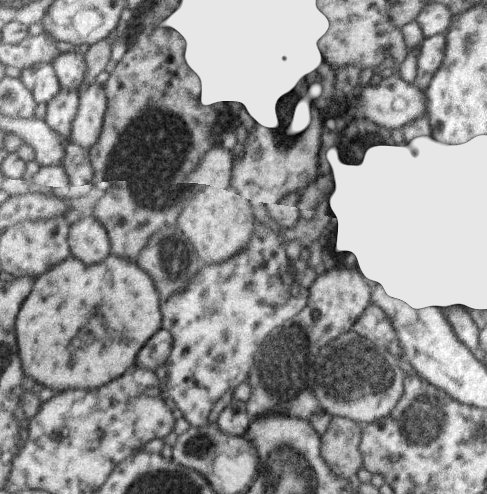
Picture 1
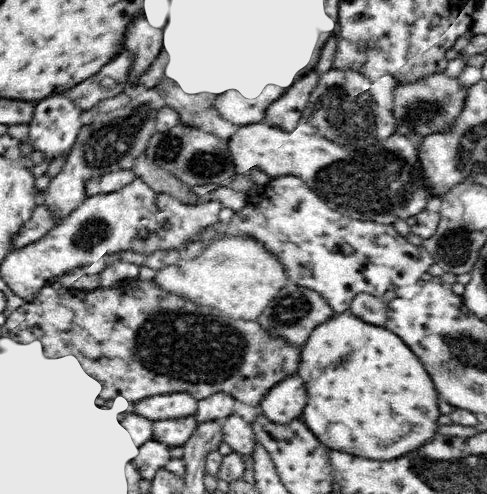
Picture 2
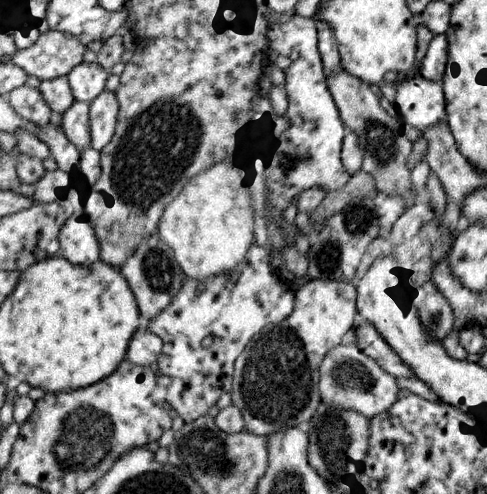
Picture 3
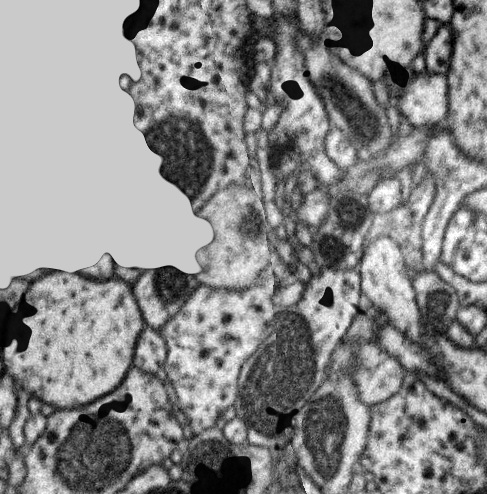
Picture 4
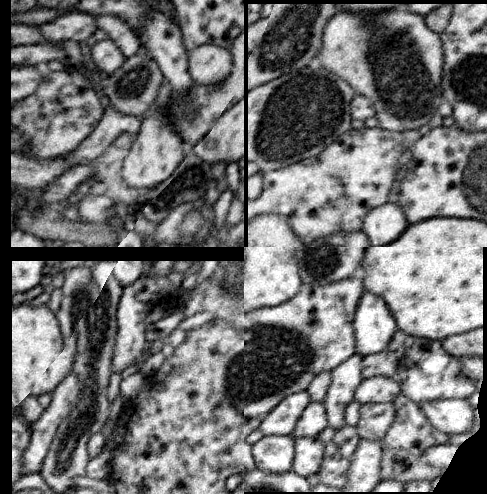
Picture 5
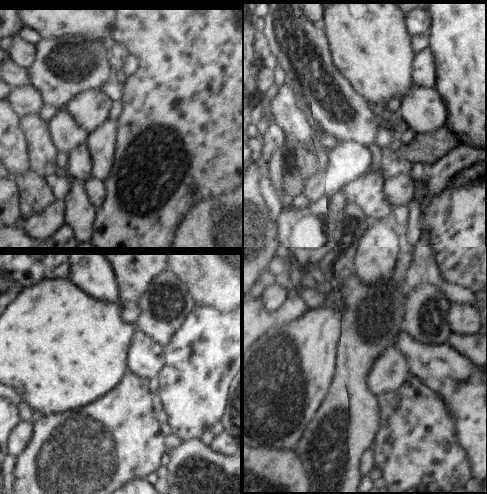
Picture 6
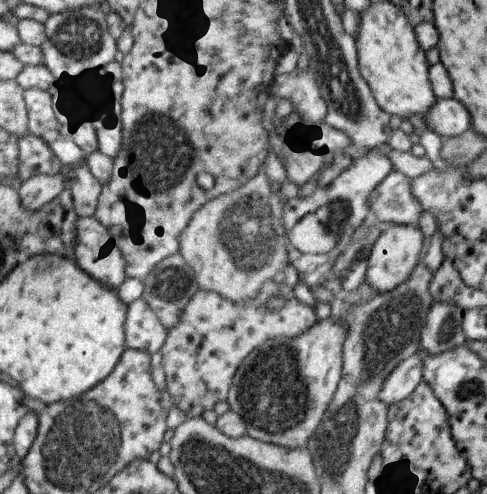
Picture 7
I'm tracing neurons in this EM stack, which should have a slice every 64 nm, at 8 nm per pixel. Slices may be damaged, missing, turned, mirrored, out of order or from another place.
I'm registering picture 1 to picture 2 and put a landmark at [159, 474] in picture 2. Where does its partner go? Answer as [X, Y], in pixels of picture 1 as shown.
[25, 90]

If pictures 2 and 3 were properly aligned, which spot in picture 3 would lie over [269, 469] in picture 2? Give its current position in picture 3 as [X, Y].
[16, 208]

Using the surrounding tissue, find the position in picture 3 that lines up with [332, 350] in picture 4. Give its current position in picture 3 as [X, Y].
[329, 364]

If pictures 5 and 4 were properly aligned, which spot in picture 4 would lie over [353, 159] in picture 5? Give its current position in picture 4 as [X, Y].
[211, 384]

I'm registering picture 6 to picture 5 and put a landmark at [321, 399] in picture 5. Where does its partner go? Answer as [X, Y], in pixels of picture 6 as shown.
[84, 181]

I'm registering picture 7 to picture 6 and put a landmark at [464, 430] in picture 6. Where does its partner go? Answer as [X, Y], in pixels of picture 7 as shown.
[469, 435]

